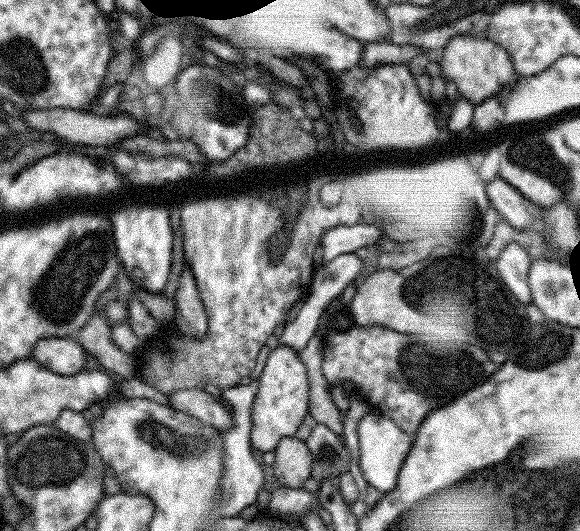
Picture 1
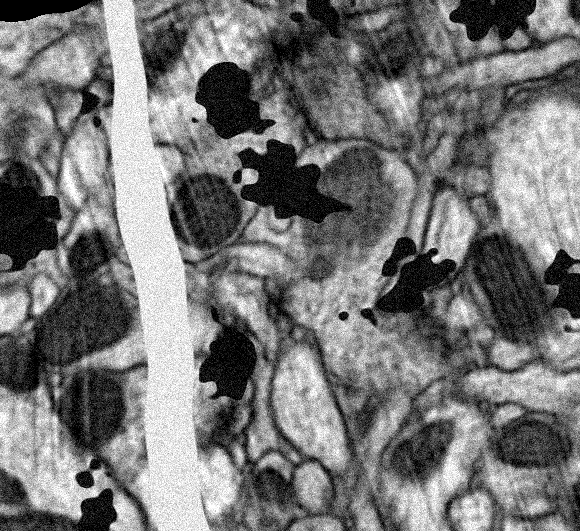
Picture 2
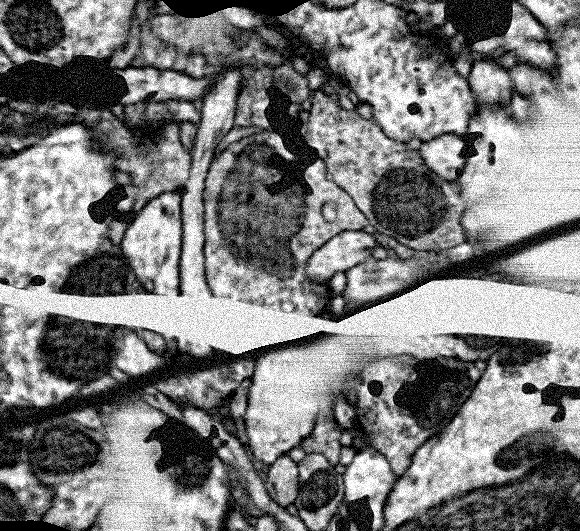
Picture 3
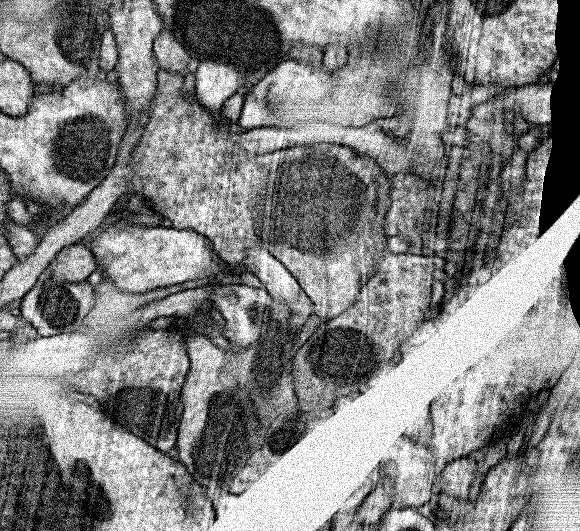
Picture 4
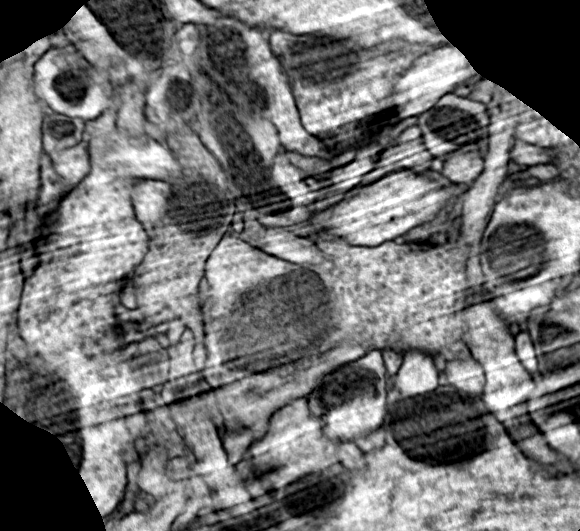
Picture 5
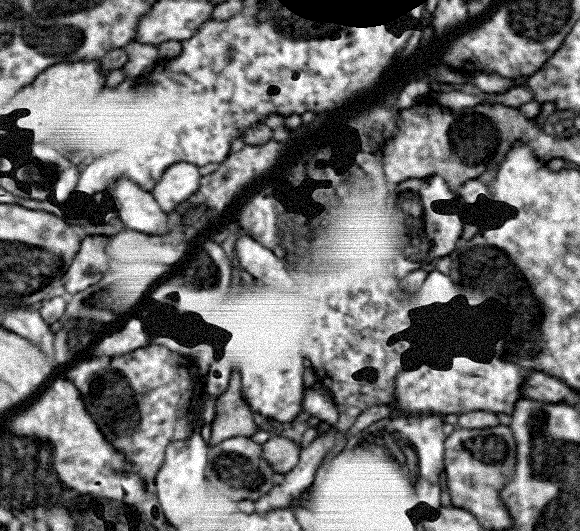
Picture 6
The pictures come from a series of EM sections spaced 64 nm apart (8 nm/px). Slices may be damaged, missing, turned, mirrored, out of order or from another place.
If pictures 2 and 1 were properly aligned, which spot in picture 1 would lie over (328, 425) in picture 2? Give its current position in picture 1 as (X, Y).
(266, 409)

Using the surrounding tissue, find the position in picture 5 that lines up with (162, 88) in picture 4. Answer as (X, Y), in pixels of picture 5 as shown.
(462, 343)

